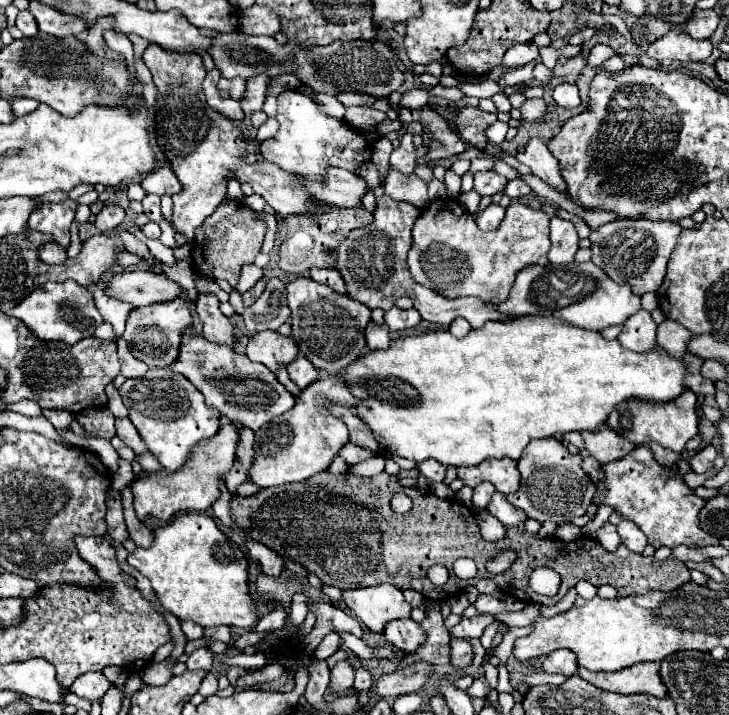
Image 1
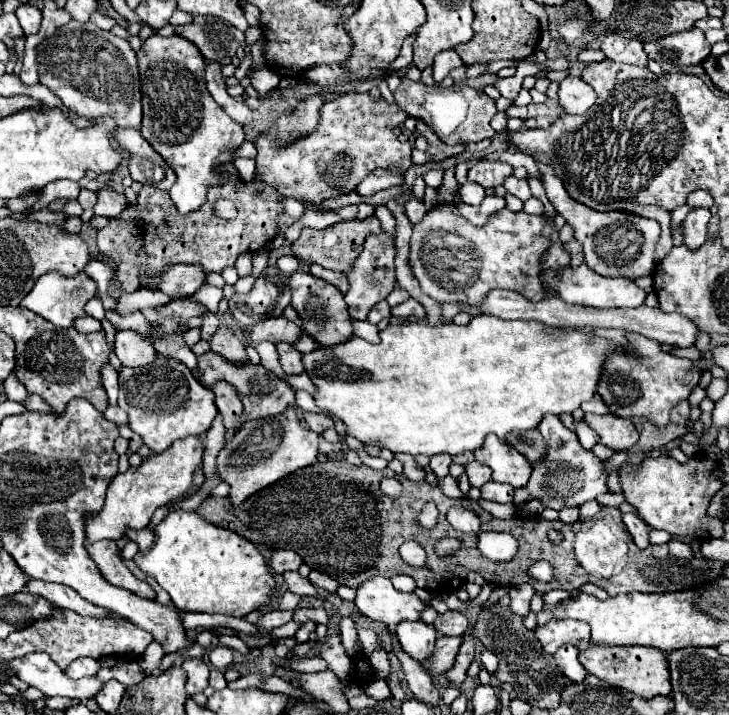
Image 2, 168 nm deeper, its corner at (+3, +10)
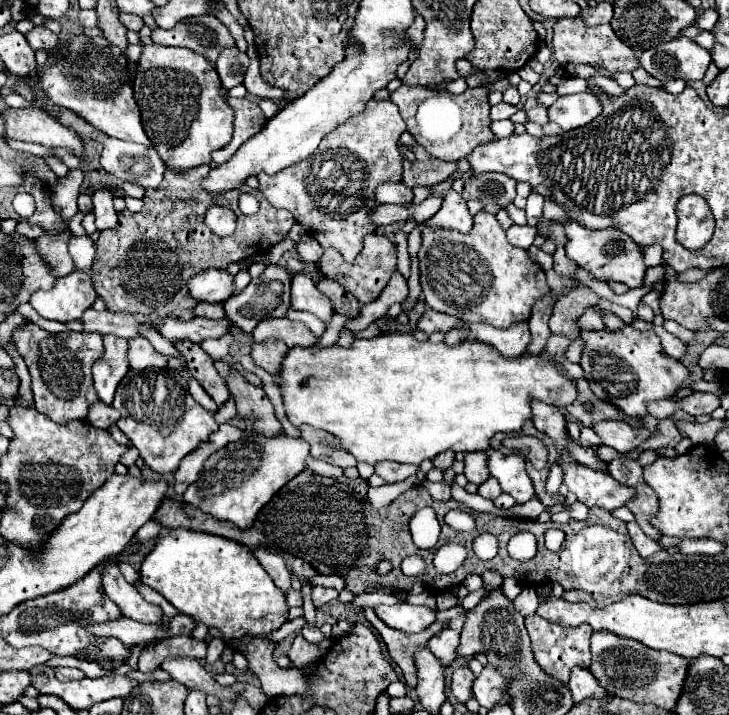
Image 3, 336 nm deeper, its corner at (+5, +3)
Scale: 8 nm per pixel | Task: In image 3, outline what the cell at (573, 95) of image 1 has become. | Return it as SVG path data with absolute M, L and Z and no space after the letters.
M590 92L560 96L550 108L548 118L556 122L562 130L574 130L586 126L602 112L600 100Z

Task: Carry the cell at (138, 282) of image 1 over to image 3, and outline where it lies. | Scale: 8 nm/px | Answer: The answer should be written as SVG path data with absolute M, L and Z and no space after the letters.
M204 270L188 280L188 292L198 302L224 302L234 294L232 278L226 270Z

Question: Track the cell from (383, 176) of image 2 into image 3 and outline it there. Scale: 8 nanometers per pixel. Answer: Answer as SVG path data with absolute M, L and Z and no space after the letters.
M384 182L376 188L376 204L408 204L412 196L412 190L402 182Z

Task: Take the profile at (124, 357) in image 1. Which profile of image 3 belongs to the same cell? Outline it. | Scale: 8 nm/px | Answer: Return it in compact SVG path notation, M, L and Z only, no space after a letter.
M136 336L128 340L128 364L130 368L144 370L144 368L166 368L166 356L158 354L152 344L144 336Z

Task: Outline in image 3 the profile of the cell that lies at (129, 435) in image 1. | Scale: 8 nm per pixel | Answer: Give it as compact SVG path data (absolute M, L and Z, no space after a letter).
M96 402L96 404L90 408L88 416L86 416L86 420L88 420L92 426L96 426L96 428L110 428L110 426L114 426L114 424L116 424L116 418L120 418L118 412L116 412L112 406L106 406L106 404L102 404L102 402Z

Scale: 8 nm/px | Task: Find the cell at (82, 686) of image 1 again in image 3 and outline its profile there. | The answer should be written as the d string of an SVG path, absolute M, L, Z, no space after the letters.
M56 668L56 676L60 682L70 682L70 680L84 678L84 672L78 668Z

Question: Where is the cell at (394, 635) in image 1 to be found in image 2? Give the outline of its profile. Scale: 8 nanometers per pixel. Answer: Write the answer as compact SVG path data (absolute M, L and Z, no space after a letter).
M402 621L394 629L402 649L420 663L426 663L436 645L436 631L424 621Z

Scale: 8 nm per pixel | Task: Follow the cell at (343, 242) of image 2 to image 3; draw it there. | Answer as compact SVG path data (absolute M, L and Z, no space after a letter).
M372 232L372 234L368 234L368 236L364 238L364 246L362 246L360 254L358 254L356 260L350 262L350 264L344 262L342 254L340 254L338 250L334 250L334 248L326 248L324 254L322 254L320 260L318 260L318 270L320 270L326 278L332 278L332 280L336 280L338 284L342 284L342 288L344 288L346 292L354 294L354 296L360 300L360 304L368 304L368 302L372 302L374 298L378 298L378 294L380 294L382 288L386 286L386 282L388 282L390 274L394 272L394 268L396 268L396 248L394 248L394 244L392 244L386 236L376 234L376 232Z

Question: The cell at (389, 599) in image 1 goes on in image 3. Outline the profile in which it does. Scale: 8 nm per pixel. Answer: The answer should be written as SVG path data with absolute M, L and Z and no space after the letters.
M400 602L394 606L374 606L376 616L390 628L402 632L422 632L434 622L436 612L426 606L414 606L408 602Z

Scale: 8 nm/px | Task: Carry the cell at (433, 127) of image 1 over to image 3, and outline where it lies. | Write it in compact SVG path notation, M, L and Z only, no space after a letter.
M404 132L400 136L400 142L416 154L416 162L404 160L404 178L402 178L402 182L408 188L438 184L438 182L446 180L458 168L456 162L444 162L444 160L436 160L436 158L428 156L428 152L424 152L424 148L410 136L410 132Z

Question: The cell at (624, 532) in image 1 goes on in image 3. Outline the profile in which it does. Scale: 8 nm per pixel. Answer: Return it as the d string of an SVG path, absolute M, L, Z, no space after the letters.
M628 522L628 534L630 534L630 538L632 538L632 542L634 542L634 546L642 558L648 558L654 552L662 550L660 544L656 540L652 540L650 536L646 536L636 522Z

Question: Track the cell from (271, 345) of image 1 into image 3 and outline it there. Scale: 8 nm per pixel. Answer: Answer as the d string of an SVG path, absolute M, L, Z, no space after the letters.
M286 316L284 318L264 318L252 332L254 342L264 342L264 340L282 340L288 348L296 346L314 346L316 336L300 322L292 322Z

